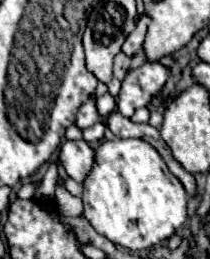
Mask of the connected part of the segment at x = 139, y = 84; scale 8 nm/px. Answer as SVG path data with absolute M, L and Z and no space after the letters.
M145 63L139 69L129 71L117 97L117 109L125 117L131 117L135 109L149 105L149 101L157 95L157 91L163 89L167 77L169 67L161 63Z

